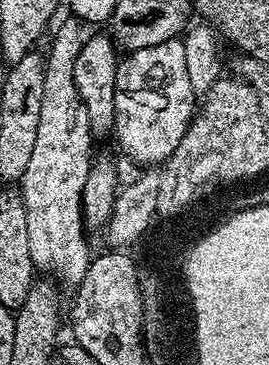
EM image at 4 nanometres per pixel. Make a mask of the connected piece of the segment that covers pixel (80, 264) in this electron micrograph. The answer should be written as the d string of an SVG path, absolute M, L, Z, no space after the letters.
M69 16L58 28L54 29L53 43L49 46L49 54L45 58L45 75L43 76L43 104L39 107L39 129L35 135L35 148L31 152L31 164L27 164L27 172L23 172L19 189L23 196L23 204L27 208L27 245L31 248L31 260L38 271L50 270L61 277L62 287L76 288L87 276L91 253L89 242L85 239L87 223L81 210L83 186L87 184L87 172L93 165L95 151L93 141L95 135L91 128L91 120L87 120L87 108L83 100L79 100L79 88L75 88L75 60L79 57L79 48L83 48L87 30L78 19Z

